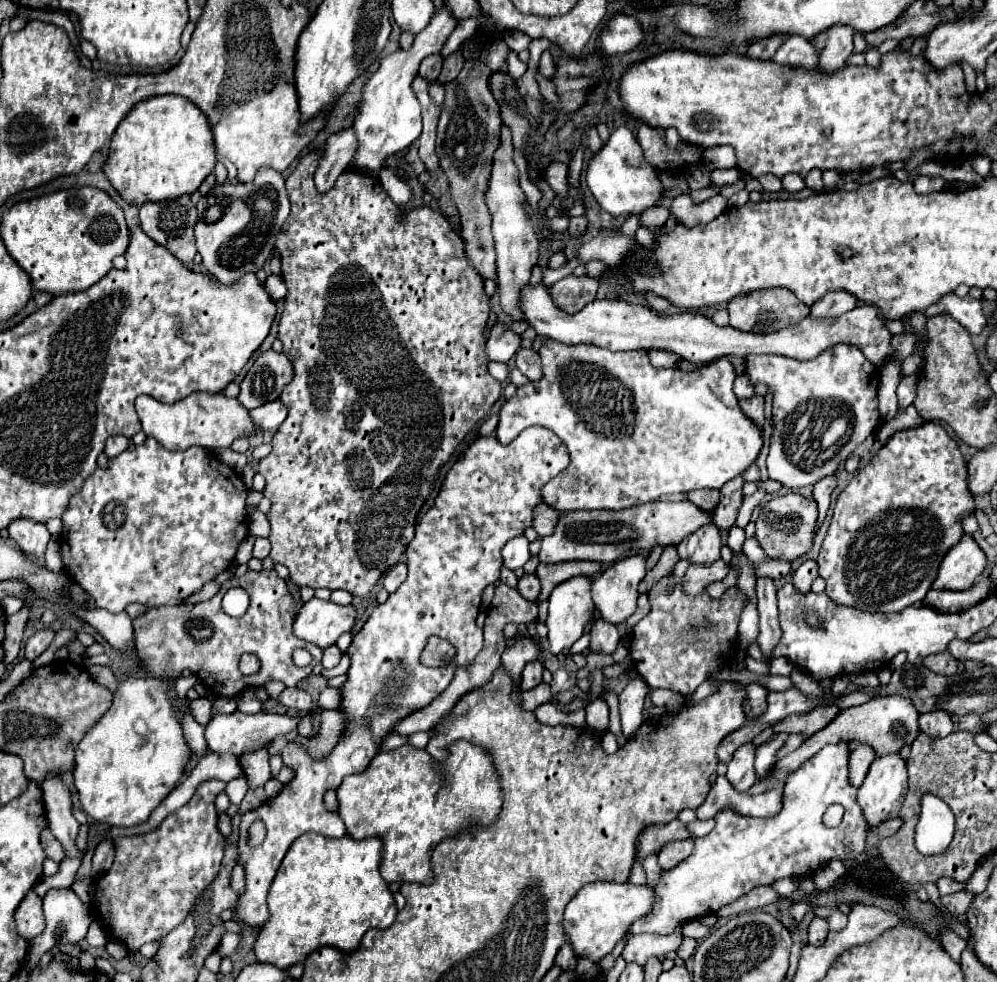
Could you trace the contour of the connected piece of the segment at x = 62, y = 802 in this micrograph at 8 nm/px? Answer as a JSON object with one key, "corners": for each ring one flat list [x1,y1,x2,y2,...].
{"corners":[[50,775,44,785,44,807,46,807,46,817,48,817,48,825,52,835,60,841,66,859,78,855,78,847,76,847,76,837,78,837,78,821,72,817,70,813,70,791,68,787,62,783,62,779,58,775]]}

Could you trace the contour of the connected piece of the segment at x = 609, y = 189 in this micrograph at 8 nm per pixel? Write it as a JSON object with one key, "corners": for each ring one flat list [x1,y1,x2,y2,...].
{"corners":[[628,127,616,129,602,149,588,163,588,189,596,197,598,205,612,215,640,215,644,209,656,205,662,185,652,165,646,163,642,149]]}

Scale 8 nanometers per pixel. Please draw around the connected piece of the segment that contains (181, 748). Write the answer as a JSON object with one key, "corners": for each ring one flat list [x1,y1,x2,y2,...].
{"corners":[[132,673,116,675,116,691,112,699,112,707,102,715,102,719,84,735,84,739,76,747,76,769,74,769,74,785,80,795,82,809,98,823,106,823,112,827,134,827,146,823,152,811,170,795,170,791,182,779,186,765,192,759,192,751,184,739,180,713,176,711,170,685,160,679,138,679]]}

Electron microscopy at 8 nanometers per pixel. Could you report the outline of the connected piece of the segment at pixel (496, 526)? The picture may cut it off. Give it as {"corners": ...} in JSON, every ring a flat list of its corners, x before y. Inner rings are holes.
{"corners":[[530,427,518,435,518,441,512,441,506,447,496,443,494,437,480,437,468,447,464,457,456,461,454,467,448,471,434,505,416,525,416,535,406,549,406,563,408,563,406,581,398,587,398,591,390,593,386,603,378,605,372,611,372,615,368,617,360,633,354,635,352,645,346,651,352,661,348,669,348,681,340,689,342,691,340,709,344,709,348,715,346,735,338,741,334,751,320,761,308,757,304,747,288,743,286,749,282,751,282,761,284,765,294,769,294,779,288,785,284,785,284,789,274,799,266,801,266,805,254,811,248,811,242,817,238,861,244,863,246,867,246,893,240,895,236,913,240,915,244,923,262,927,264,921,268,919,266,895,290,843,294,843,304,833,320,833,324,837,334,837,334,839,346,835,344,821,340,819,340,815,336,811,326,809,322,801,324,791,336,789,342,783,342,779,350,775,350,769,366,769,372,757,378,753,378,745,382,737,386,737,386,729,390,729,390,725,396,725,406,713,426,707,434,697,438,697,450,685,454,671,458,667,470,665,470,661,474,661,474,657,480,653,482,629,476,625,476,615,478,615,480,595,484,587,492,585,498,579,498,573,502,567,500,549,502,545,506,545,506,541,522,535,522,531,530,527,532,509,534,505,542,501,540,487,552,477,556,477,556,473,566,469,568,463,570,459,568,459,566,447,562,447,560,439,554,433,542,427],[430,635,438,635,446,639,456,649,456,655,448,665,434,667,434,669,420,665,418,661,420,651,426,645,426,639],[254,821,262,821,266,827,266,839,258,847,248,845,248,829]]}

